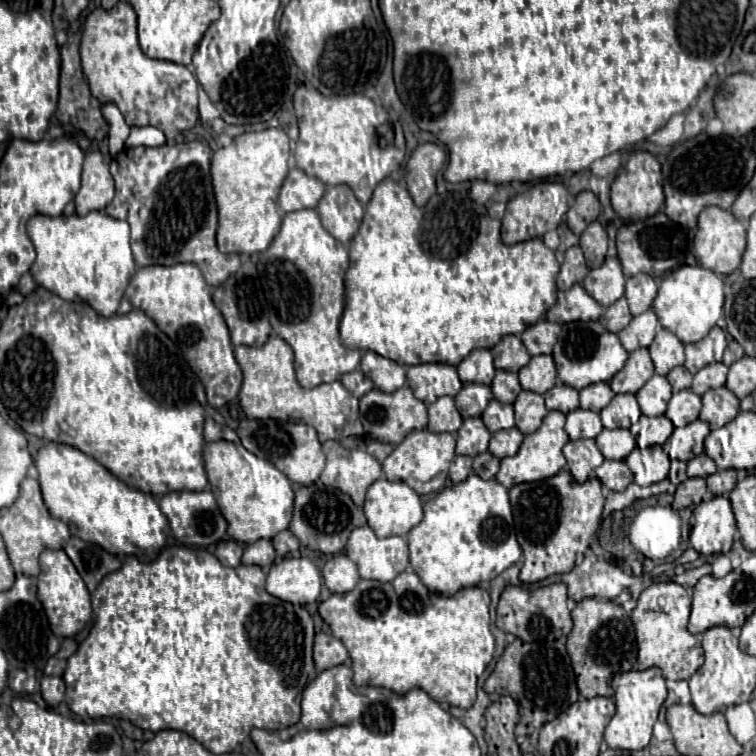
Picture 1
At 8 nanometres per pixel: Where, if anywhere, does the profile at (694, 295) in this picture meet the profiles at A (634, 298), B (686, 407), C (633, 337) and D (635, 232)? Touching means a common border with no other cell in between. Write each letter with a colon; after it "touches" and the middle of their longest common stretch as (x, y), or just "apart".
A: touches (655, 296)
B: apart
C: touches (656, 316)
D: touches (670, 270)

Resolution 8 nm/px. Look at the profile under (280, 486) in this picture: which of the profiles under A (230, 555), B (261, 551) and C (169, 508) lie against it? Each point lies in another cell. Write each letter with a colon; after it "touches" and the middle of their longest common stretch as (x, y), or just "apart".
A: touches (236, 540)
B: touches (257, 540)
C: touches (220, 510)

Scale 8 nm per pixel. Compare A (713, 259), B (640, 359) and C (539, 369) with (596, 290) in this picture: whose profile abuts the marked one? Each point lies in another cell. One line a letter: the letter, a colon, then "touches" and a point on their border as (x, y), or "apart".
A: apart
B: apart
C: apart

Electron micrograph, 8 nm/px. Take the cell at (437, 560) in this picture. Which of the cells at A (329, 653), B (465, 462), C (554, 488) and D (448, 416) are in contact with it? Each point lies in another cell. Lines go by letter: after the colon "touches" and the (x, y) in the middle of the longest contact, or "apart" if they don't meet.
A: apart
B: touches (464, 479)
C: touches (513, 522)
D: apart

